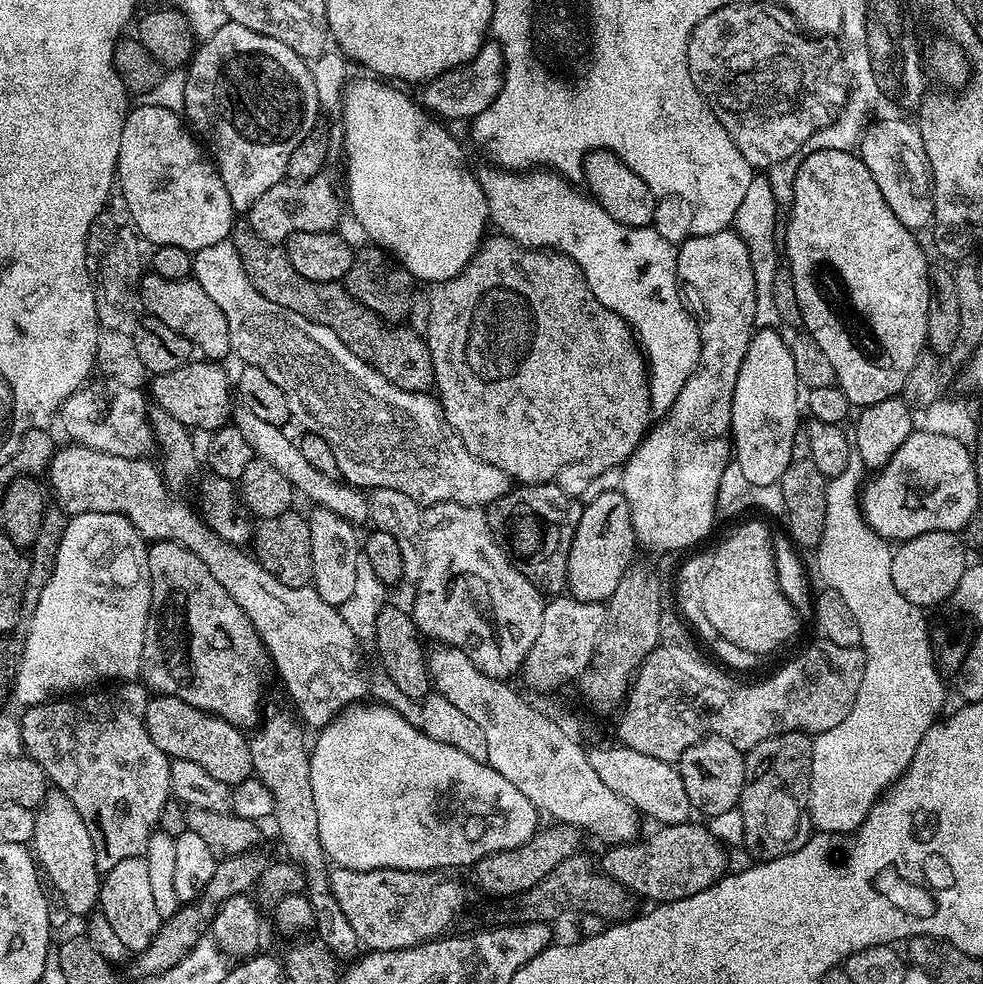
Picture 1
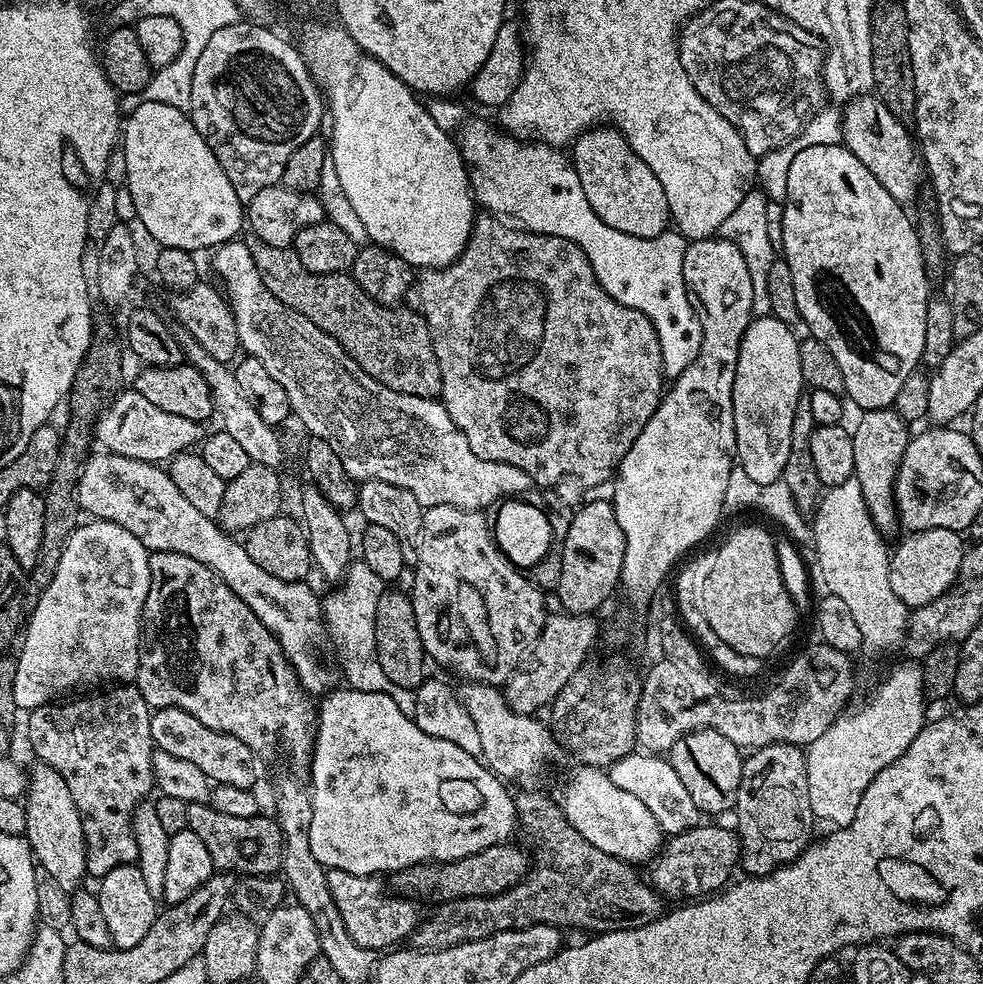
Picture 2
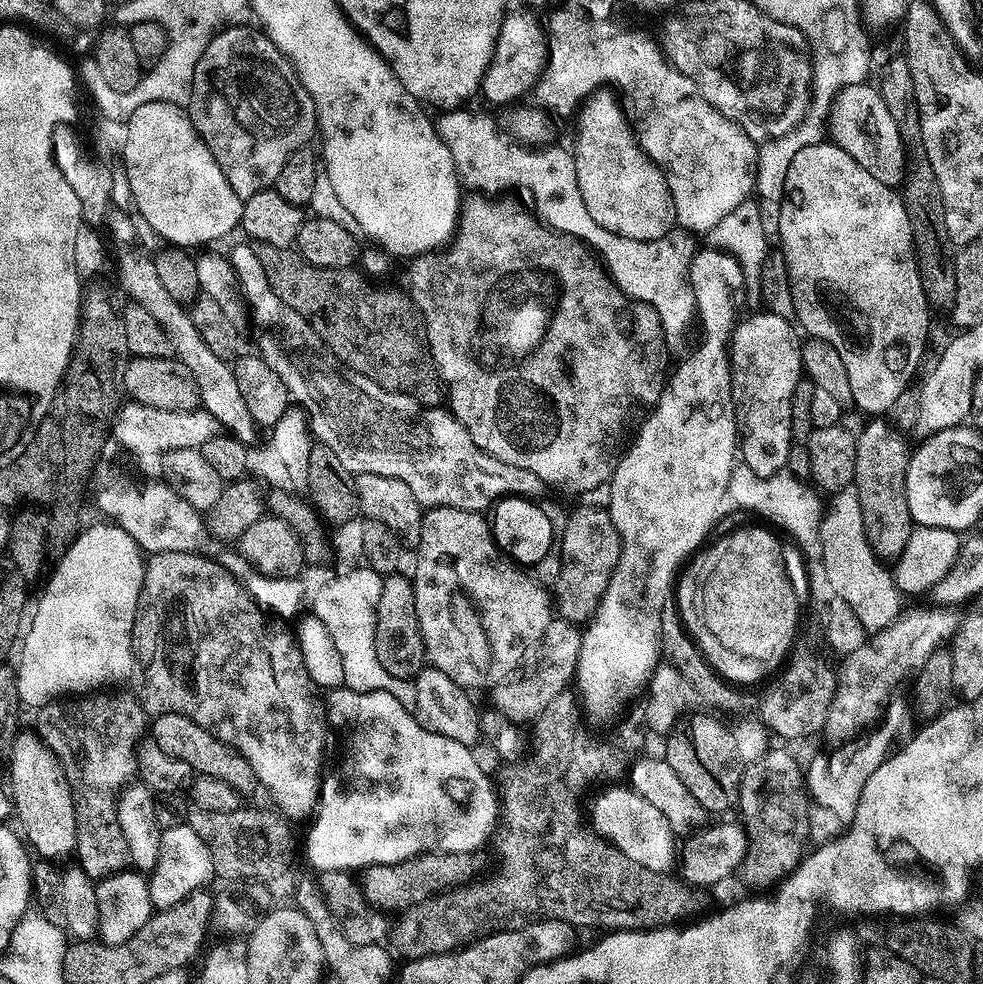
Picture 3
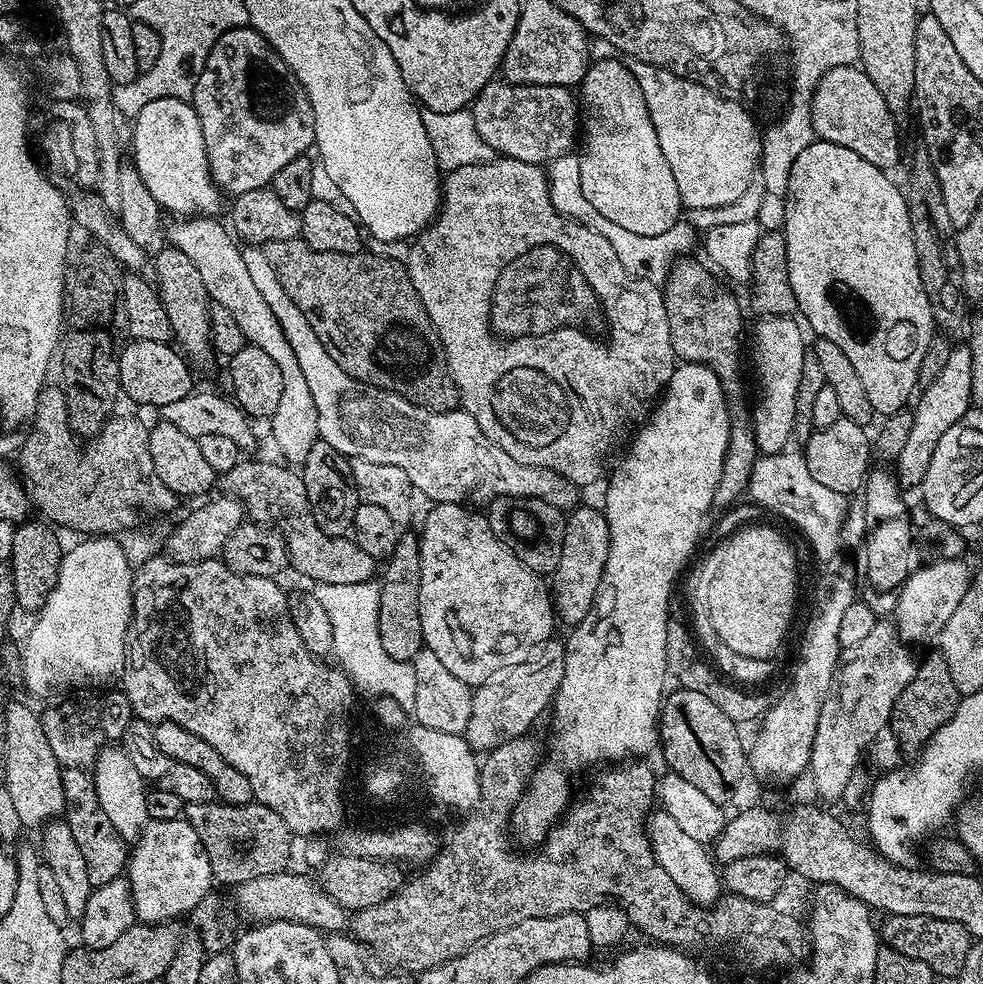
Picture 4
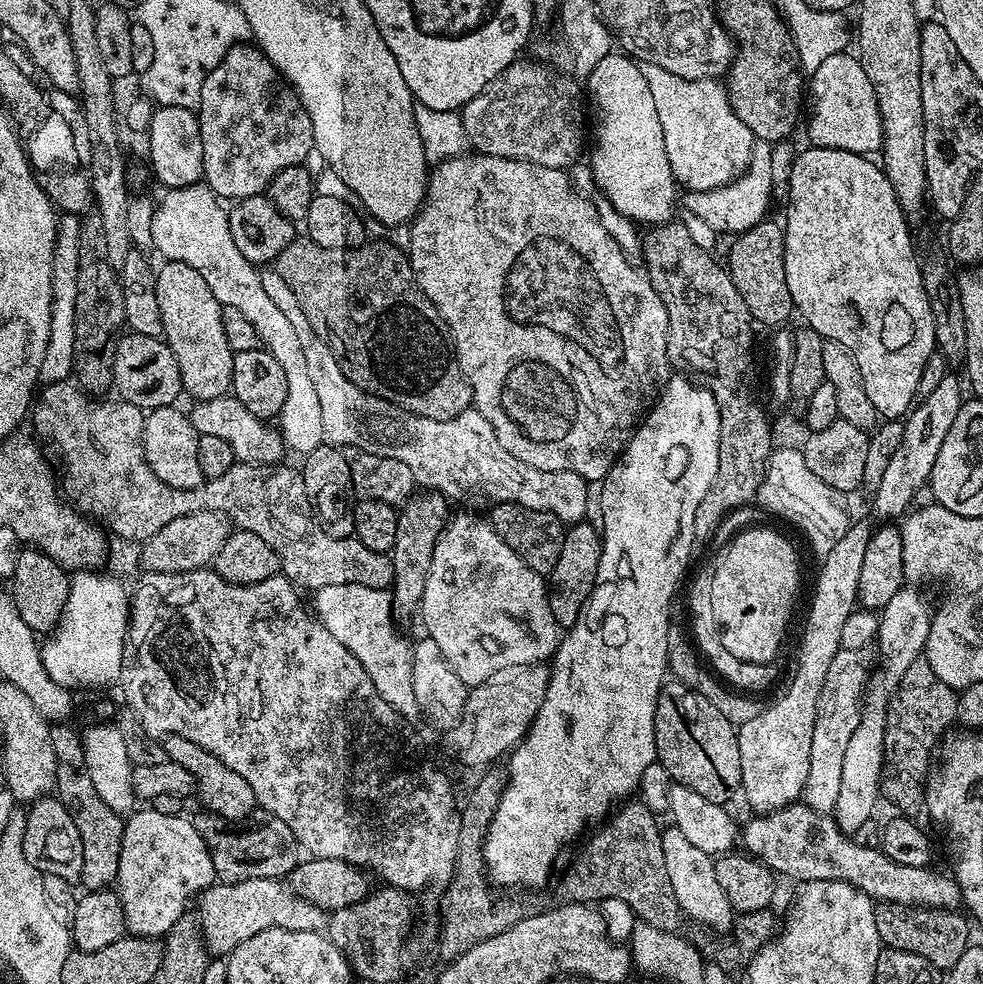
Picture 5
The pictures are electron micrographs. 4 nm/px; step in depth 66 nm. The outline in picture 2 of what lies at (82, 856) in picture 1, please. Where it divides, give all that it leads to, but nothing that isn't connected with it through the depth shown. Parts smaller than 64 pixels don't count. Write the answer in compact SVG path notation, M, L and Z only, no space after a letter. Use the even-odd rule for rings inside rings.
M36 762L31 769L27 769L28 786L22 803L26 810L26 830L24 836L32 848L35 863L39 867L50 870L54 878L63 888L75 889L80 879L85 879L88 867L86 866L86 842L82 830L82 818L79 817L78 807L74 804L74 798L66 781L58 770L43 762Z

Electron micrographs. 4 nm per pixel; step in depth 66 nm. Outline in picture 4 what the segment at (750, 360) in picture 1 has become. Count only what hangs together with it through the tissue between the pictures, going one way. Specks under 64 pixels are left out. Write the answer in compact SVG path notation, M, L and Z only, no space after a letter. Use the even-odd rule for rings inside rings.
M771 316L771 317L763 317L759 322L760 324L757 326L754 332L754 340L752 342L752 360L754 362L754 376L756 378L756 404L752 406L752 411L750 414L750 419L752 421L753 432L755 434L755 442L757 449L763 454L768 455L770 453L778 453L783 451L789 444L789 440L793 435L793 420L794 414L796 413L797 406L797 392L798 392L798 381L801 378L802 366L804 365L804 360L808 355L808 349L806 349L806 342L804 340L804 334L802 332L803 327L801 323L795 317L789 316Z

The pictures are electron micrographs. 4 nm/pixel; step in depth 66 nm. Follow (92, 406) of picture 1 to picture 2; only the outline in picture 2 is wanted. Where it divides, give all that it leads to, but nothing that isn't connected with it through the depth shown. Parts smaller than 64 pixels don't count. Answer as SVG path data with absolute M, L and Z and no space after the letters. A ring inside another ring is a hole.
M120 390L108 402L104 411L97 416L94 440L101 449L119 456L135 460L167 462L180 452L189 451L201 439L200 428L201 425L197 421L182 418L178 414L166 414L166 410L158 410L158 406L153 406L135 390L128 392Z

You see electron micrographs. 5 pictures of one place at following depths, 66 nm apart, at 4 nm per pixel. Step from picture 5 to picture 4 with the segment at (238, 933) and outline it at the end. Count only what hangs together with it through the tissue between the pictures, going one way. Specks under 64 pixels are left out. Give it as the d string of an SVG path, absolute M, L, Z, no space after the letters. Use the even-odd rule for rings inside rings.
M292 871L268 874L266 878L254 878L239 885L235 889L237 910L248 922L256 924L267 924L269 920L285 920L318 928L324 934L343 933L350 924L350 916L346 909L334 902L334 898L330 898L330 894L326 894L317 881L315 884L310 877L299 876Z

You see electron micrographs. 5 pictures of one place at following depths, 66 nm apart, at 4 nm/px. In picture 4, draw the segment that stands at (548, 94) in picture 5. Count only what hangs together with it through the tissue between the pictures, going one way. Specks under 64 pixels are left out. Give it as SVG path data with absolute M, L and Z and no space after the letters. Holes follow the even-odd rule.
M493 82L472 101L470 111L482 142L509 160L547 166L569 155L578 144L581 105L573 89L563 84Z

